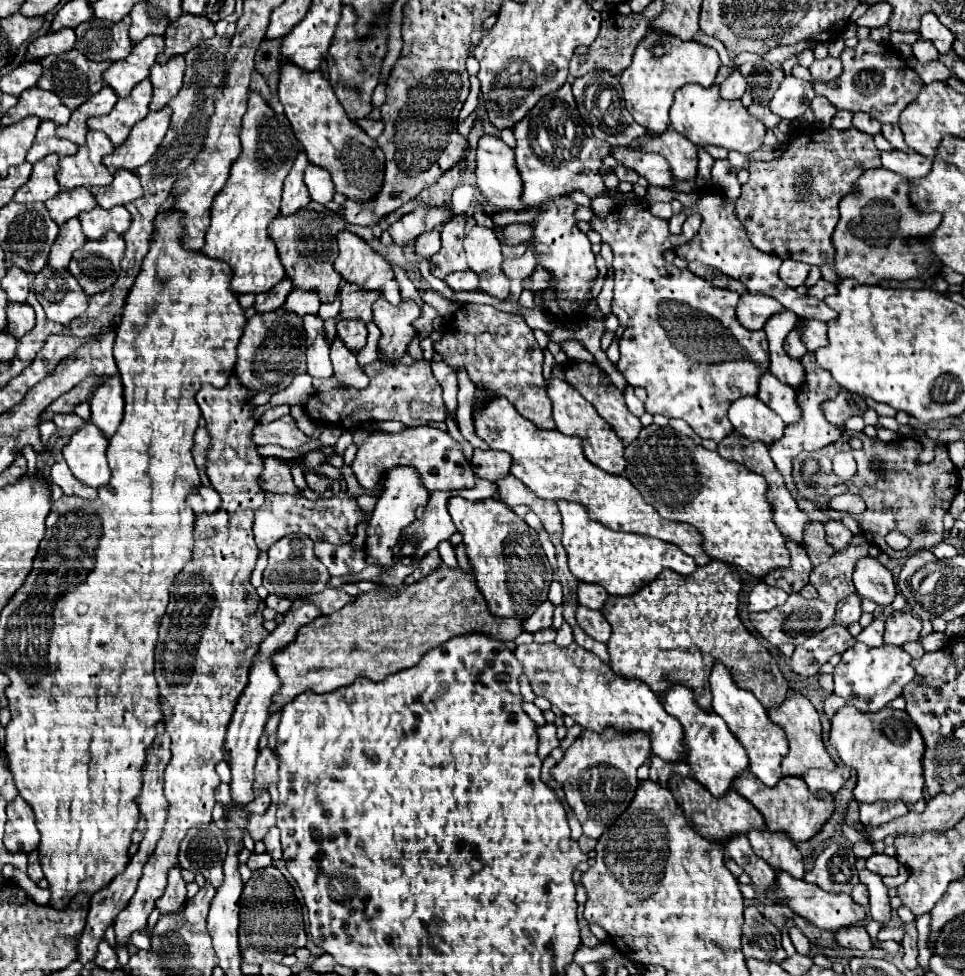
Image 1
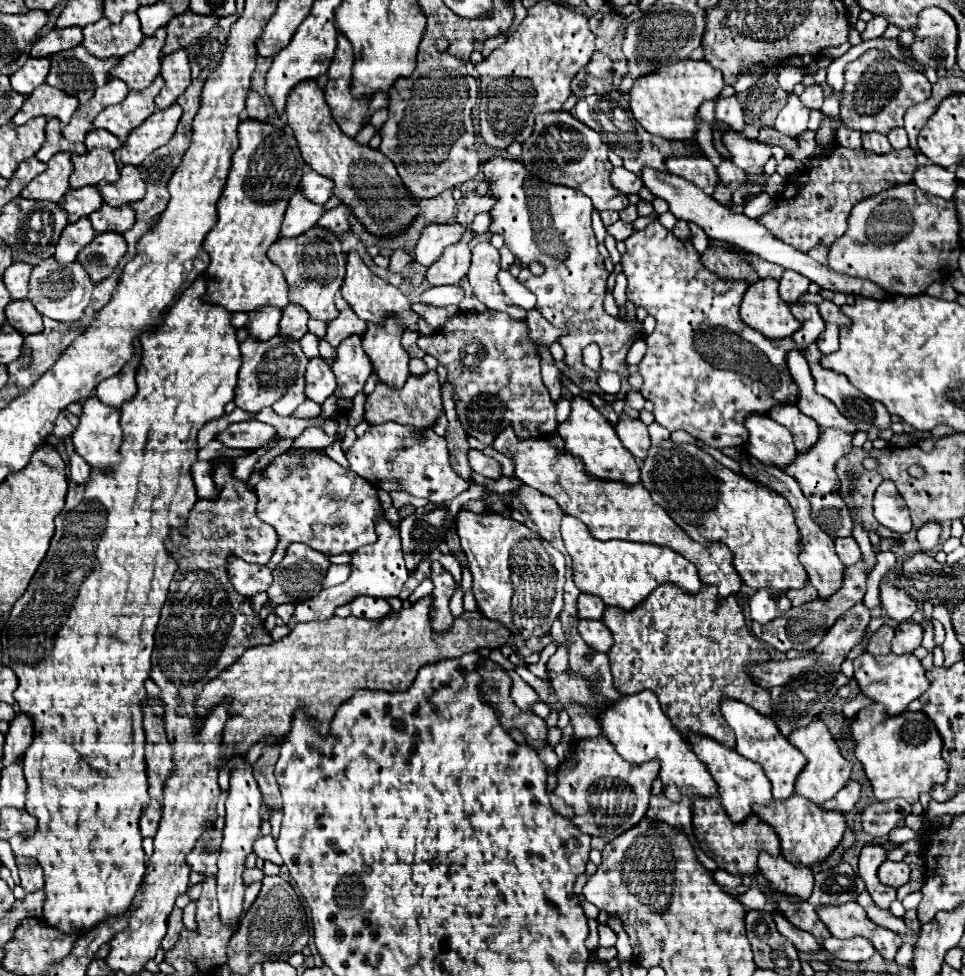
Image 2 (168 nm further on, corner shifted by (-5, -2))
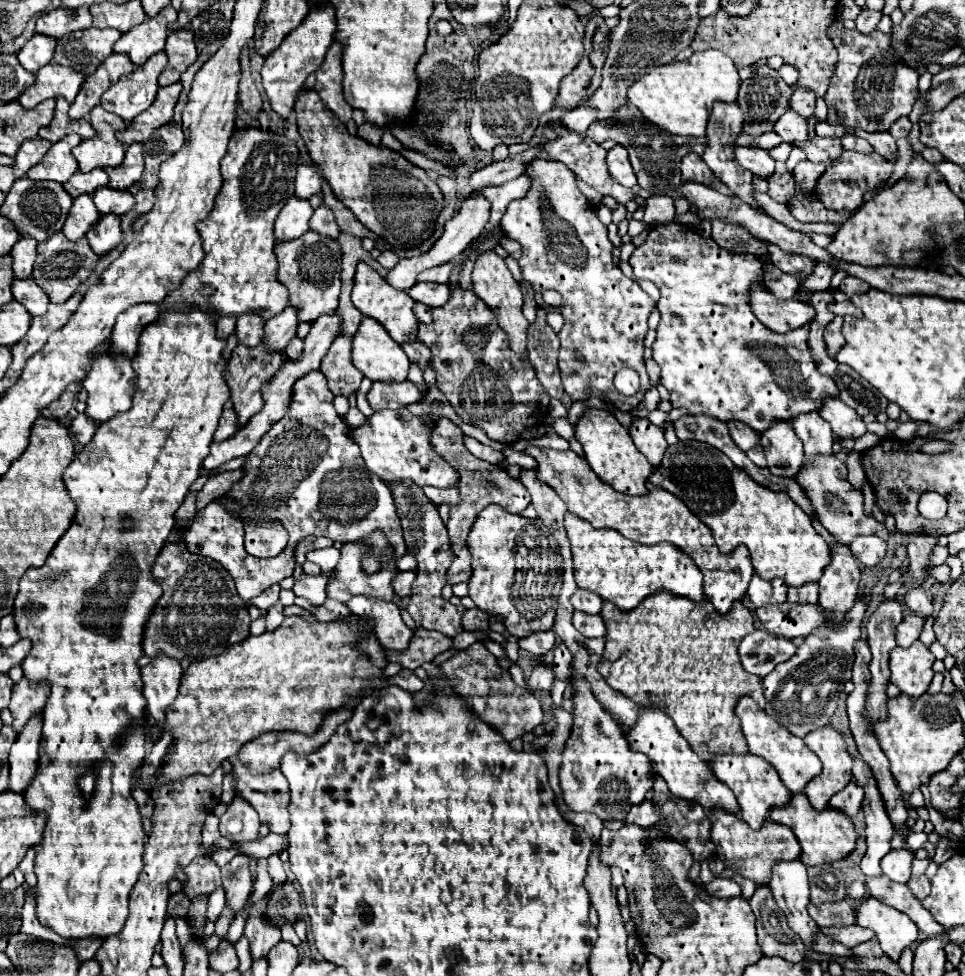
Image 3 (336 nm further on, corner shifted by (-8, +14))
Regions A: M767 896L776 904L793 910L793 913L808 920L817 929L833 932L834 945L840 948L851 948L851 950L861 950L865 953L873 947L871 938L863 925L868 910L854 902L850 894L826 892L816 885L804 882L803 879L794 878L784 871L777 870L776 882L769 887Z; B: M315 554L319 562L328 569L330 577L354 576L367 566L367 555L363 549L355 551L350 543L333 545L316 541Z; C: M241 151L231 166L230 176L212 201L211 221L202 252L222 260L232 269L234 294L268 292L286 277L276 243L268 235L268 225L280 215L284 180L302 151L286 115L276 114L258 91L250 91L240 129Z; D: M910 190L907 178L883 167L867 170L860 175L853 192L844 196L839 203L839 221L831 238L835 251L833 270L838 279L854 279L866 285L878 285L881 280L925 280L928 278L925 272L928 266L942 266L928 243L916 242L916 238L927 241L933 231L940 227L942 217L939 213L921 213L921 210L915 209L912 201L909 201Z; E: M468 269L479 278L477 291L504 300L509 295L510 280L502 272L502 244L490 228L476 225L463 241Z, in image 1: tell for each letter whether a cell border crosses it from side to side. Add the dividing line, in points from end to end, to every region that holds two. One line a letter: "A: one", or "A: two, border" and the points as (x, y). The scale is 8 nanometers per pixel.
A: two, border (862, 925), (858, 923), (848, 925), (833, 933)
B: one
C: one
D: one
E: one

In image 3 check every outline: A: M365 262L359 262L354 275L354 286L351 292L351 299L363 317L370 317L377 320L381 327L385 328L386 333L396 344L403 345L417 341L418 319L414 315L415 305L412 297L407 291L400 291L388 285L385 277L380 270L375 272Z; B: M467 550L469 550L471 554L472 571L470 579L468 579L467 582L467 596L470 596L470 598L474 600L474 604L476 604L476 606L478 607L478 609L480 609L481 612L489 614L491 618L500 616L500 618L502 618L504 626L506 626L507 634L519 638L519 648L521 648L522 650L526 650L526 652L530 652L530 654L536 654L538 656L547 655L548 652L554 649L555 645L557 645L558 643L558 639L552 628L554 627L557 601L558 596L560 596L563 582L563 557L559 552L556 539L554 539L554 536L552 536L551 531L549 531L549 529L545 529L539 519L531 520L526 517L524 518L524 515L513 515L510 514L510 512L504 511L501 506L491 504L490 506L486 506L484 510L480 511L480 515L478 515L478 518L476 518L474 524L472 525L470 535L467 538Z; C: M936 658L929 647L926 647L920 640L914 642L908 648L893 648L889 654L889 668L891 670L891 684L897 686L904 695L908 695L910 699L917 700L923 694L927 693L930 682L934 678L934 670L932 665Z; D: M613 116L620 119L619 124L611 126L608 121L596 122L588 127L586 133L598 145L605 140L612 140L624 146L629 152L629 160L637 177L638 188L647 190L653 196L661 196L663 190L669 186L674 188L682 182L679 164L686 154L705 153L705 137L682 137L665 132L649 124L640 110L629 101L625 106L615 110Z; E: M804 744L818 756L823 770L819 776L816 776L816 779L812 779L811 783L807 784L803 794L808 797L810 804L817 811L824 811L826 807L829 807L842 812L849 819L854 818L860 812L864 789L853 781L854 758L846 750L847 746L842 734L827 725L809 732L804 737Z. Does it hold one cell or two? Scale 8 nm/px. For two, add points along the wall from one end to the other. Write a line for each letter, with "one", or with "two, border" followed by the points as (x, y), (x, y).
A: one
B: two, border (551, 630), (534, 631), (519, 639)
C: one
D: one
E: two, border (852, 781), (829, 800), (829, 806)

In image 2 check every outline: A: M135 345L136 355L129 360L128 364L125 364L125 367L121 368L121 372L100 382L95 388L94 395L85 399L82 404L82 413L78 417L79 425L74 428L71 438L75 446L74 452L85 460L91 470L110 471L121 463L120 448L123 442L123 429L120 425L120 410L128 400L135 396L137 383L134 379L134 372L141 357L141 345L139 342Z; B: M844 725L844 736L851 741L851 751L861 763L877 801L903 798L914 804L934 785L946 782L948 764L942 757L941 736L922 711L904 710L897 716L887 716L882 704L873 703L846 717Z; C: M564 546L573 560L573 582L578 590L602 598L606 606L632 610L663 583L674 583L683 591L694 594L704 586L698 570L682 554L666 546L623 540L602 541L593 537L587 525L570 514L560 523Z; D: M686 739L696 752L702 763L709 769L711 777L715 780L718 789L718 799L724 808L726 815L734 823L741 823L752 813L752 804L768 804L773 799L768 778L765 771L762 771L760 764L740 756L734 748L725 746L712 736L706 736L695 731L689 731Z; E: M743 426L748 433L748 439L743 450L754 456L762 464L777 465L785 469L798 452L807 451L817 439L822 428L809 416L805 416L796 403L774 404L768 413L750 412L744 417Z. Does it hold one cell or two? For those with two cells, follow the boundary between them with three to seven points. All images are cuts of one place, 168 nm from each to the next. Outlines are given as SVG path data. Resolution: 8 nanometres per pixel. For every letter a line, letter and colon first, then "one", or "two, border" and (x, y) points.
A: two, border (94, 395), (106, 406), (114, 407), (119, 411)
B: one
C: one
D: one
E: two, border (768, 413), (771, 418), (781, 423), (788, 430), (792, 437), (793, 445), (798, 451)

